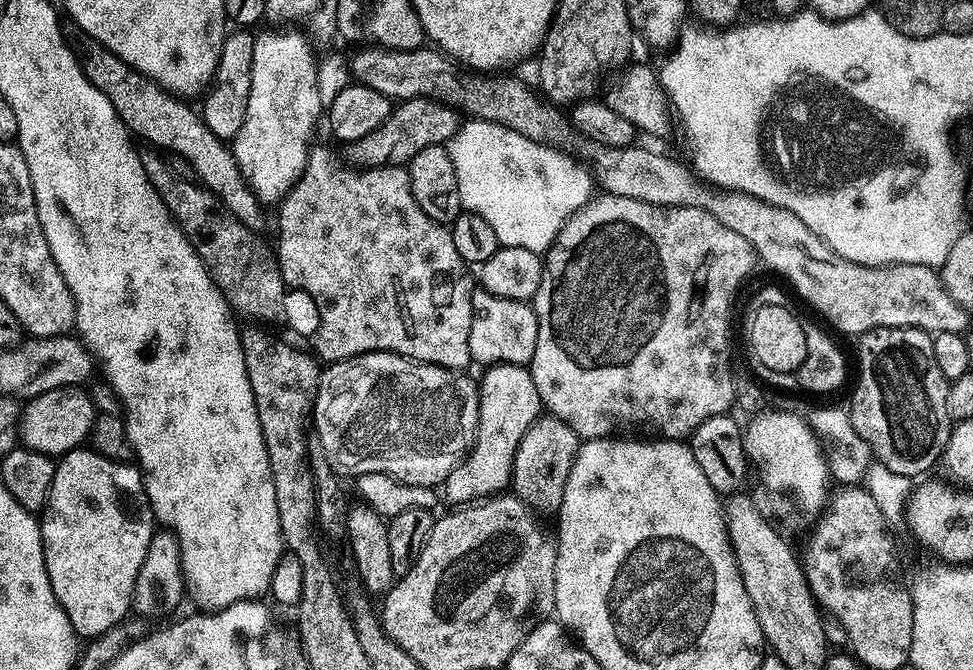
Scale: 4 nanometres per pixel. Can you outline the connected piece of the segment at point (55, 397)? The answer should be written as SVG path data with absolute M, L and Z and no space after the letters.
M80 386L46 390L46 394L33 396L27 403L20 414L19 443L53 458L62 457L81 447L89 439L92 424L98 415L91 395Z

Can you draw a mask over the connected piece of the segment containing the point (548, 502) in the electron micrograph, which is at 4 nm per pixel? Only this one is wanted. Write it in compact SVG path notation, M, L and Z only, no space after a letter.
M551 414L541 415L540 419L532 423L530 430L526 430L522 442L518 442L512 467L511 491L533 513L541 517L555 517L562 506L568 471L576 460L576 451L580 449L581 443L581 437L574 430L570 430L566 422Z

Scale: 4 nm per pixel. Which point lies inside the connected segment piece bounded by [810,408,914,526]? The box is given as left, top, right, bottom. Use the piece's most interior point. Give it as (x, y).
(847, 454)

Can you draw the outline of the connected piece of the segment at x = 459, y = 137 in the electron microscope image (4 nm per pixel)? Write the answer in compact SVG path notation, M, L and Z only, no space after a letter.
M475 118L465 121L465 124L463 121L457 127L446 145L450 162L454 162L454 174L458 178L461 209L465 212L477 212L482 218L486 218L494 234L498 234L501 246L525 248L541 254L547 252L565 220L593 199L594 192L591 192L591 188L594 188L594 184L590 179L589 169L567 152L547 148L525 136L517 136L514 130L501 124Z

